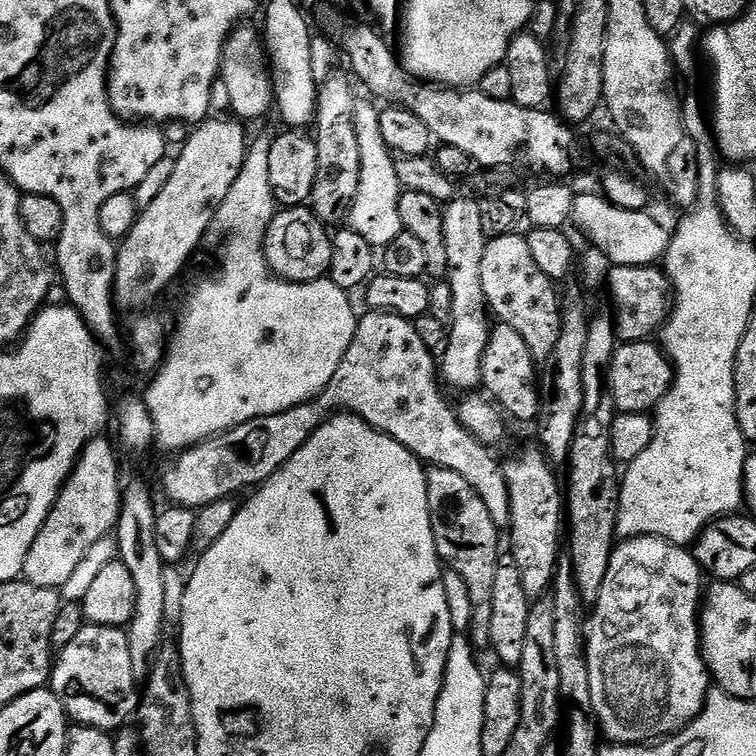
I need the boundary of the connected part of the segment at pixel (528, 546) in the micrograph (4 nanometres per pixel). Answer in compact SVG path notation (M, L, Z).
M539 446L520 448L502 464L506 486L510 494L510 523L507 531L512 532L512 548L510 554L522 573L522 587L526 589L529 601L535 602L552 587L552 579L556 577L556 565L562 559L562 521L566 516L566 496L562 484L556 481L553 465L549 464L544 449Z

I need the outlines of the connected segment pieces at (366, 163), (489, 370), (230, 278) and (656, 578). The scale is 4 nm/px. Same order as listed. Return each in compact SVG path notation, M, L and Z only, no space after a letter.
M357 99L352 108L359 150L359 184L346 222L356 233L361 234L362 238L370 242L373 248L382 250L404 229L398 213L398 202L402 189L398 182L394 154L386 146L385 139L382 138L381 111L371 99L368 100Z
M502 323L491 329L481 362L481 385L511 419L512 416L516 420L537 419L541 397L538 391L538 361L530 354L526 342L522 342L522 334L518 334L518 330Z
M266 135L260 136L256 141L251 141L244 157L244 165L234 178L234 186L230 186L230 194L222 202L222 206L216 212L214 221L215 227L221 228L222 231L228 232L228 241L224 244L224 253L221 254L220 260L224 265L213 274L209 280L204 280L188 296L188 305L184 308L184 313L180 316L176 328L171 333L170 339L166 345L166 351L163 361L159 368L155 369L152 385L146 391L148 409L154 422L156 431L155 443L161 444L168 451L168 454L179 454L186 448L193 448L201 440L207 440L209 436L219 436L222 432L227 432L230 428L237 428L239 424L250 422L254 418L262 418L270 414L278 414L290 410L299 404L306 404L309 400L316 399L324 387L334 378L334 370L338 370L338 362L342 362L342 354L350 346L350 342L356 333L358 323L358 312L352 309L352 304L348 301L349 293L336 285L333 280L327 278L306 282L305 284L291 284L289 280L282 280L278 276L272 275L266 270L264 263L264 232L270 226L272 217L278 211L278 205L272 198L272 187L270 186L270 146L271 139Z
M636 536L632 540L617 543L616 547L612 549L610 570L606 570L606 582L602 582L602 594L596 605L591 609L590 627L586 632L592 710L596 714L603 735L607 739L609 736L609 741L618 744L647 745L649 742L674 736L704 709L704 703L708 701L710 691L710 673L702 647L702 588L700 592L700 576L702 577L702 565L687 547L672 544L669 540L663 540L657 536Z

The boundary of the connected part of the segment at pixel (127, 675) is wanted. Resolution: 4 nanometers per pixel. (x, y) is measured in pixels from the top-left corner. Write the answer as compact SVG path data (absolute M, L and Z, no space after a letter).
M85 623L54 660L51 691L77 725L109 734L125 727L138 712L138 677L130 662L130 642L124 628Z

